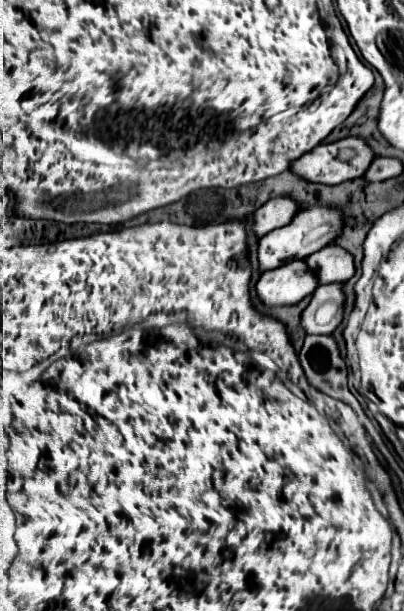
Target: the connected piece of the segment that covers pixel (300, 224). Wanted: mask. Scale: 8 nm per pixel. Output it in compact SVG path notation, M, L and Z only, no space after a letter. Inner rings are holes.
M310 206L306 210L300 210L288 226L276 228L260 238L260 244L258 244L260 272L274 270L292 260L302 260L310 256L312 252L328 246L340 234L340 228L342 228L342 214L338 210L332 210L330 206Z

